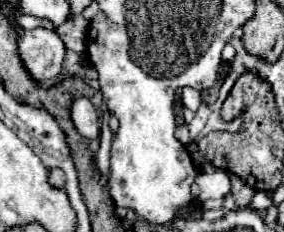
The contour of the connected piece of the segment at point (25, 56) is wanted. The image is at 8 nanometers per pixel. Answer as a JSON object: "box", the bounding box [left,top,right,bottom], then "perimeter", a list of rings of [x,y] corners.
{"box":[19,31,65,85],"perimeter":[[[23,31],[23,37],[19,37],[19,53],[29,75],[43,85],[55,83],[57,75],[63,71],[65,45],[55,31]]]}

